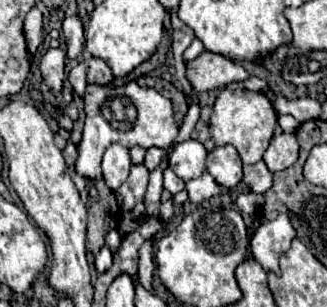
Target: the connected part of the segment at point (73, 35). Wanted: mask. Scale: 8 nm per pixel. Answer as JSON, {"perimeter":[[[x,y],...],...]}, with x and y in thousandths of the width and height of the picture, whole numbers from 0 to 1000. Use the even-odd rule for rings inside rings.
{"perimeter":[[[205,55],[193,68],[193,121],[199,121],[199,147],[205,147],[205,186],[235,192],[254,166],[254,147],[260,147],[254,81],[235,55]]]}

